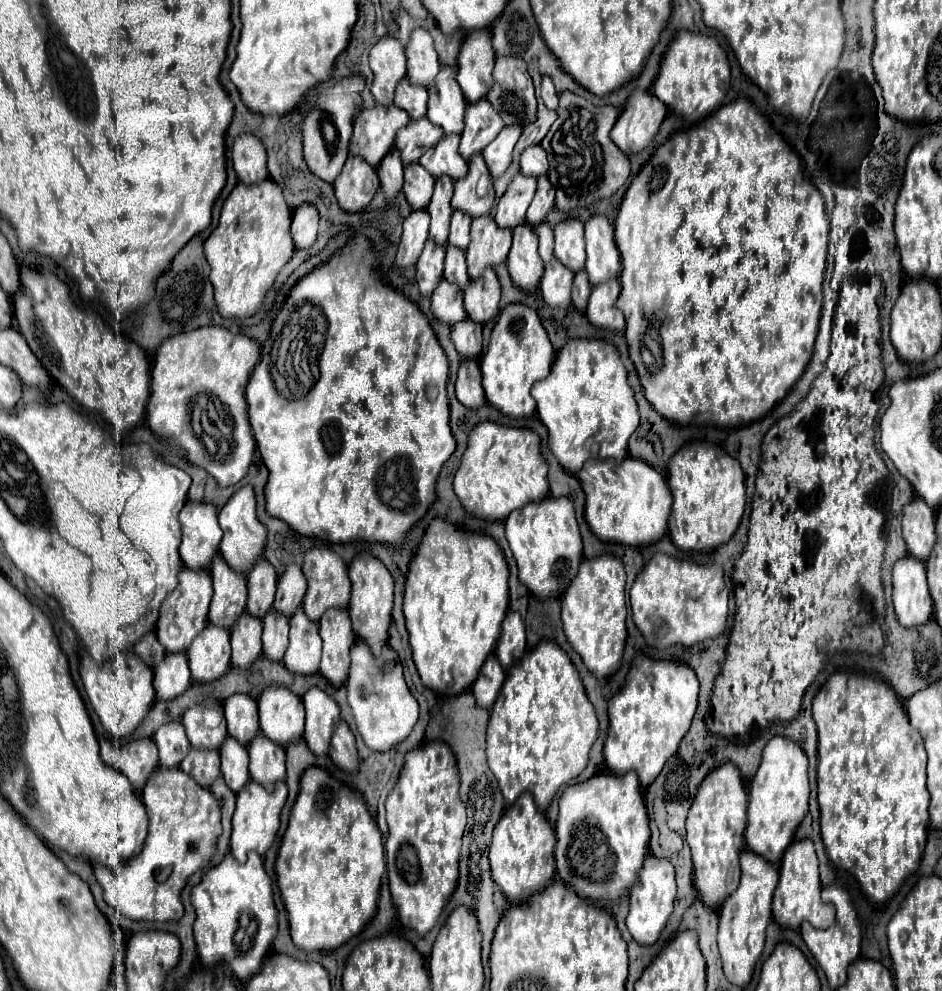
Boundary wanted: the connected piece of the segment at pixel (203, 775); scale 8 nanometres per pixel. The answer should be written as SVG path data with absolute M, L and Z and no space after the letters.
M191 748L189 754L183 758L183 762L179 764L181 770L185 774L189 774L191 778L197 780L197 784L201 784L203 788L209 788L215 778L219 776L219 752L205 752L205 750L197 750Z

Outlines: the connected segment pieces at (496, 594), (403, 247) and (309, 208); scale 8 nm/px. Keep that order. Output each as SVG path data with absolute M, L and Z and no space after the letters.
M443 518L431 520L421 538L421 544L417 546L415 556L409 562L403 602L413 660L427 688L455 696L465 692L473 684L481 664L493 652L501 634L501 620L505 618L509 604L507 578L509 568L505 556L491 536L461 530Z
M413 210L403 220L403 234L397 250L397 266L411 266L417 262L423 244L427 240L429 228L429 214L427 210Z
M301 204L301 208L293 212L291 238L297 248L309 248L315 242L317 222L319 222L319 212L317 208L313 208L313 204Z

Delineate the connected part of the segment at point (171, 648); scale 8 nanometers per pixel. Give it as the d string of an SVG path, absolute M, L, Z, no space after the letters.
M183 568L177 578L179 578L177 588L161 604L157 632L155 632L165 652L185 652L189 648L191 640L207 626L207 612L209 612L209 602L213 594L213 586L207 570Z

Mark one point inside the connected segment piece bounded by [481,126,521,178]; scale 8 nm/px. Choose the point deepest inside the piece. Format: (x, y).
(497, 155)

